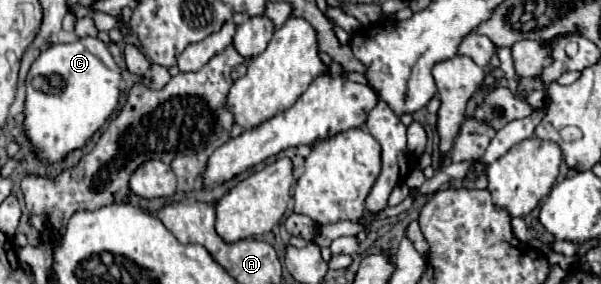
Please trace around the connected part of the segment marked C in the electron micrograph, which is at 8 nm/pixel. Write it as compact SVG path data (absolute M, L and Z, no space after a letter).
M84 37L72 43L56 43L48 51L42 51L32 63L26 77L26 109L24 127L38 153L38 157L50 163L62 159L66 153L84 147L84 143L108 121L118 107L120 99L120 67L114 63L108 47L96 37Z

